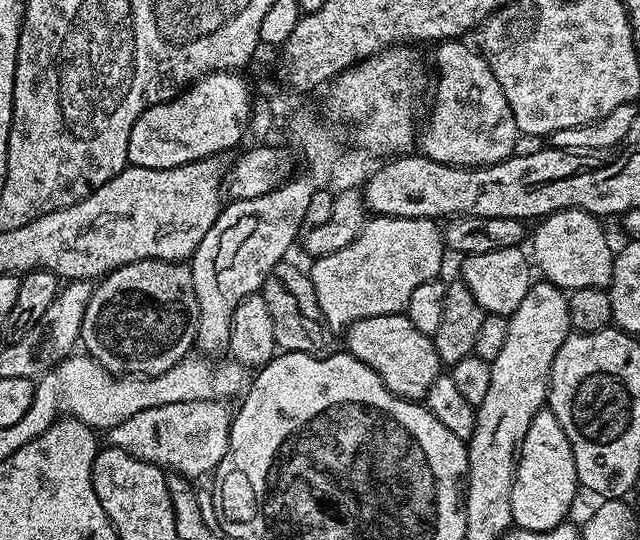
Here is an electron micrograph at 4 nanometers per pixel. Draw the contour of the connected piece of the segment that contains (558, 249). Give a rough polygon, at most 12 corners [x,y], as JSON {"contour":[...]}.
{"contour":[[583,209],[531,232],[533,266],[569,291],[607,288],[615,252]]}

